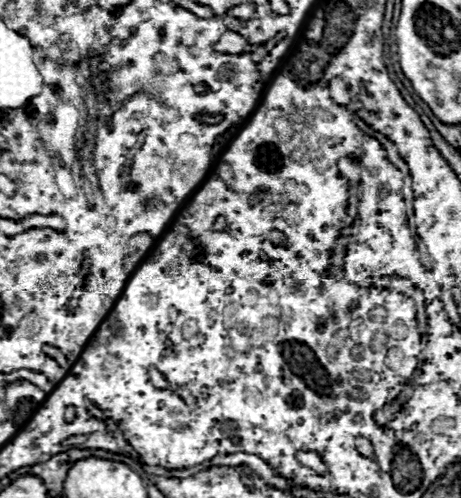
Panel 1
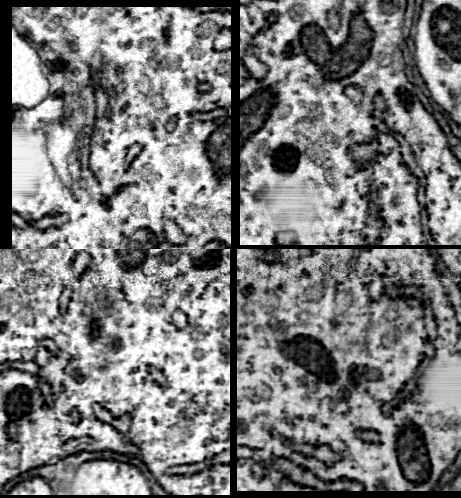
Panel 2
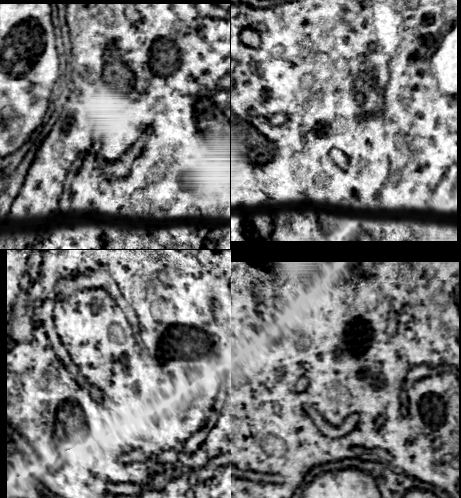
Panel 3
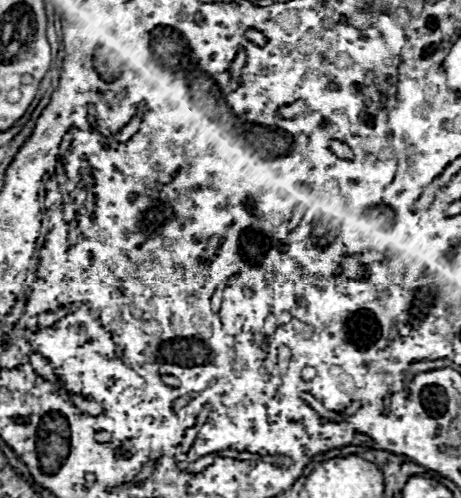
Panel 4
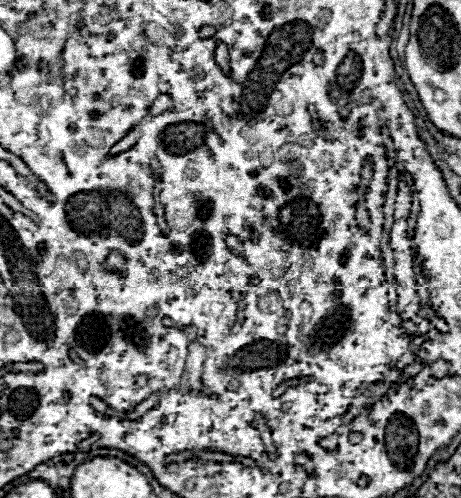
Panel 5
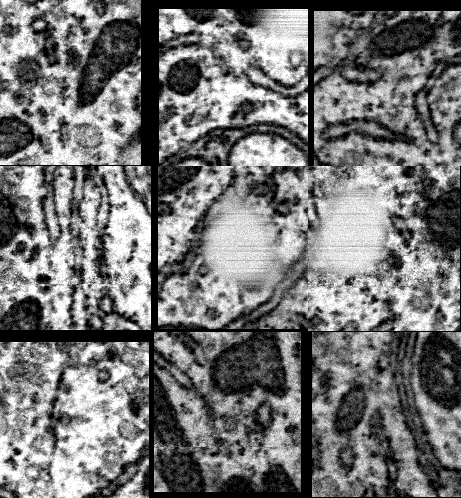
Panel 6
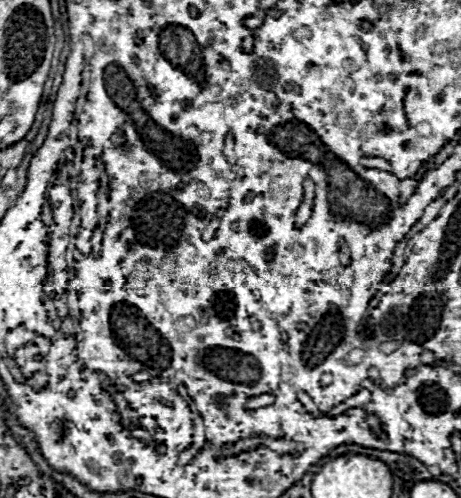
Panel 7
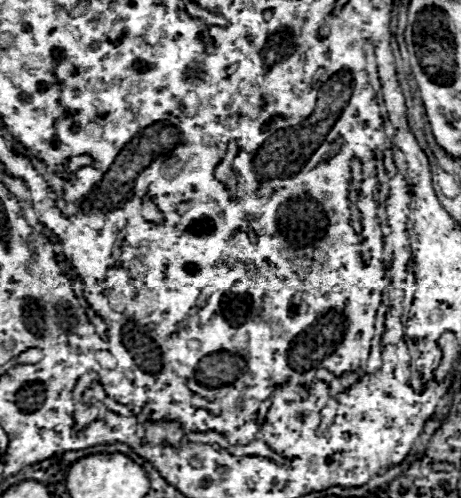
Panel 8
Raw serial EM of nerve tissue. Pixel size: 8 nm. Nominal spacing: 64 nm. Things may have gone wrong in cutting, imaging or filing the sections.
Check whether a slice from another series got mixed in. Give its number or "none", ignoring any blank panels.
none

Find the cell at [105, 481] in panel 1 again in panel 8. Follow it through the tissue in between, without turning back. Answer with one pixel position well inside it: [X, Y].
[103, 483]

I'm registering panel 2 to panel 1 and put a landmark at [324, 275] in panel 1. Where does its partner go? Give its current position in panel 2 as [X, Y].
[340, 274]

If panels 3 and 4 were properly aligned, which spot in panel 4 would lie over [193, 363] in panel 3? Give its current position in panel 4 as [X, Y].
[174, 369]

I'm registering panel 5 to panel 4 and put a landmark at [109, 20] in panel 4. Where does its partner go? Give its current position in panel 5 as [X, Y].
[354, 14]

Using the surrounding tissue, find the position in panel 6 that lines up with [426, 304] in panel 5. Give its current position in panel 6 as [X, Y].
[115, 301]

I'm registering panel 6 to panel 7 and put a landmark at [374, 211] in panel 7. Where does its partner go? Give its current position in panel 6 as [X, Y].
[233, 371]

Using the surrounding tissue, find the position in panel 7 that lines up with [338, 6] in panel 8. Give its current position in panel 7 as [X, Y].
[122, 6]

